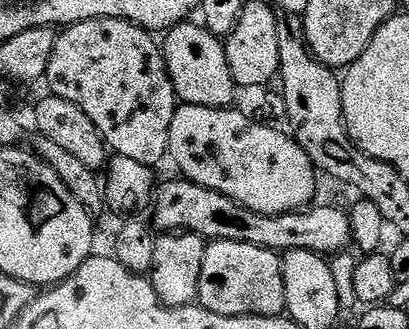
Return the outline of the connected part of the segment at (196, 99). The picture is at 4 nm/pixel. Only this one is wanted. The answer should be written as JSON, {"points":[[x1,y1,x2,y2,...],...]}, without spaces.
{"points":[[196,21,180,23,163,36,162,50,180,103,207,107,232,107,235,104,238,88,226,61,221,36,210,34]]}

